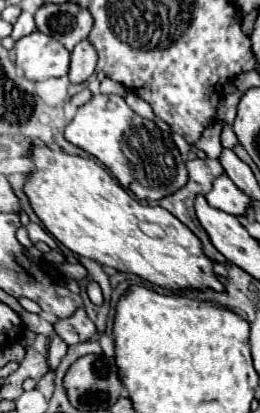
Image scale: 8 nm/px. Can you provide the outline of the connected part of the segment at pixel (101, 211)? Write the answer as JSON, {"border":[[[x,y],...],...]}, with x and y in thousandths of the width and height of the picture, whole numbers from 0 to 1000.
{"border":[[[123,356],[138,414],[92,453],[177,554],[269,608],[469,661],[515,661],[631,700],[869,705],[823,661],[823,632],[785,617],[769,579],[654,511],[508,482],[400,404],[354,385],[262,375],[192,356]]]}

